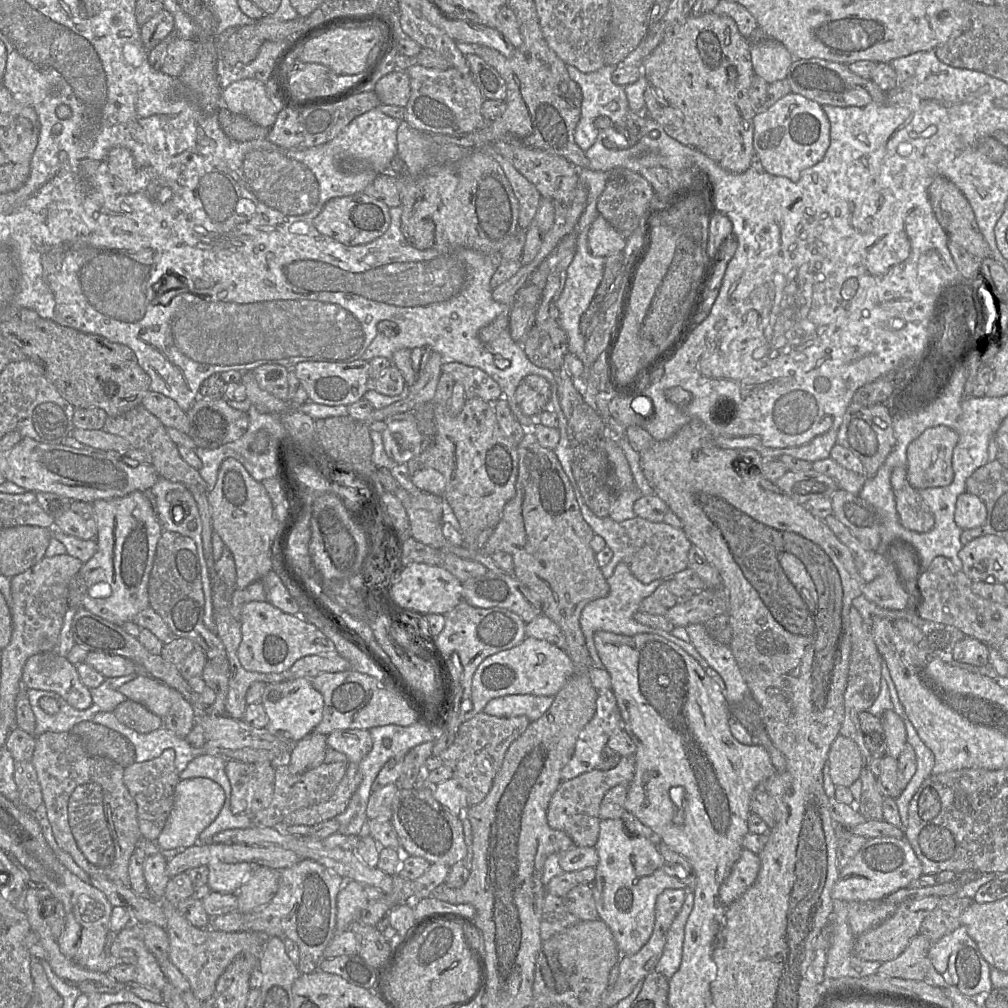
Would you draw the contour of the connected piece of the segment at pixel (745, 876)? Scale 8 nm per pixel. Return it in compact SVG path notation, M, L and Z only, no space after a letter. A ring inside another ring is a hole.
M743 848L739 858L719 889L719 899L729 906L755 882L760 870L759 855Z

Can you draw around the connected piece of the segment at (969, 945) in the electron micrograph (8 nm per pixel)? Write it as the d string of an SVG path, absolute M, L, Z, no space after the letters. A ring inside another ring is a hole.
M960 926L930 946L926 981L940 988L955 986L970 998L982 997L993 989L990 968L976 943L967 934L965 927Z

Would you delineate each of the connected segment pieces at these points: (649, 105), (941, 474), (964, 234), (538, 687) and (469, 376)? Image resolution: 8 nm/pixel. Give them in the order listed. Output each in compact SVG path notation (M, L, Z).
M649 85L644 92L647 114L658 123L671 138L689 146L683 115L672 107L654 87Z
M944 425L927 428L907 448L906 473L909 484L917 489L944 487L952 483L953 450L958 442L958 433Z
M936 176L928 189L937 220L954 241L979 260L991 257L974 212L964 194L949 179Z
M526 637L515 647L488 656L478 666L472 679L473 707L464 714L464 721L484 711L487 703L497 697L514 694L554 697L573 673L572 661L564 650L545 640Z
M450 362L442 365L441 372L450 374L455 382L463 385L466 399L480 398L495 403L503 396L499 384L477 367Z

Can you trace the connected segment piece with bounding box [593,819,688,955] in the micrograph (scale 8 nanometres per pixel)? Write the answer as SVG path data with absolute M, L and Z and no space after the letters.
M604 819L599 823L595 849L599 856L593 896L599 919L611 930L621 955L636 954L649 940L655 922L657 896L665 889L687 889L684 869L667 868L654 843L645 837L629 834L621 819Z

